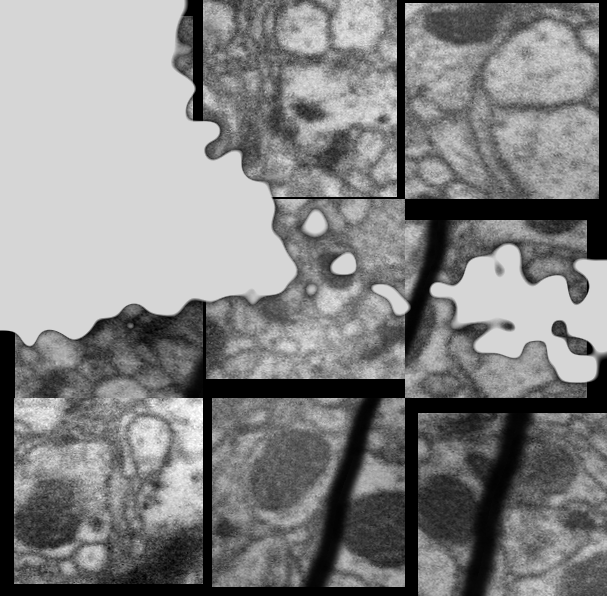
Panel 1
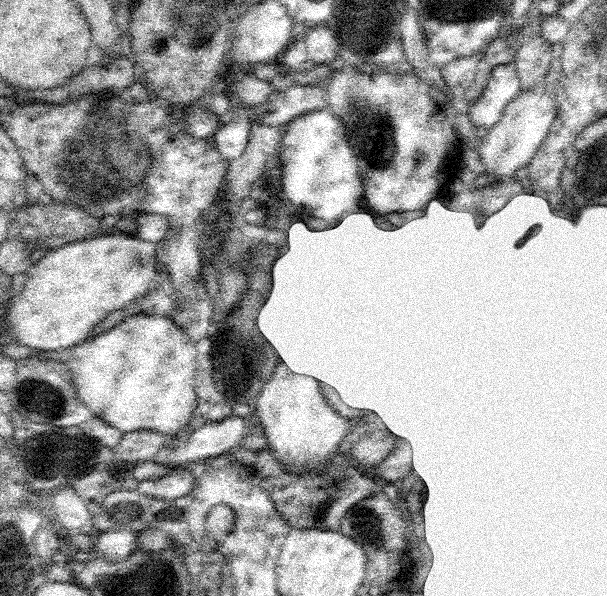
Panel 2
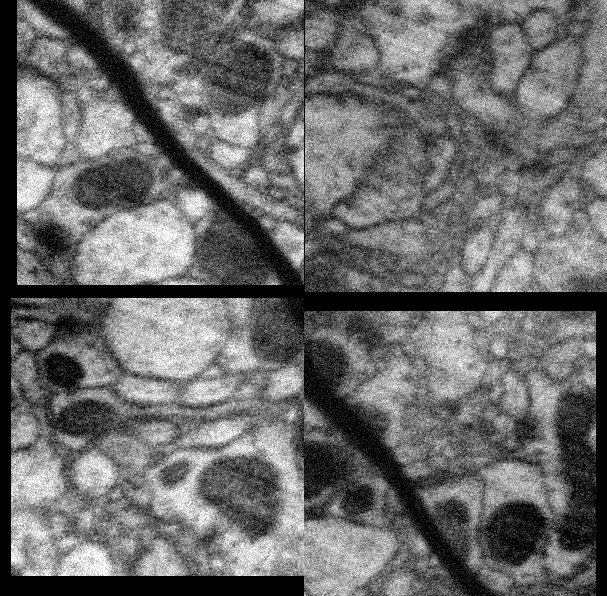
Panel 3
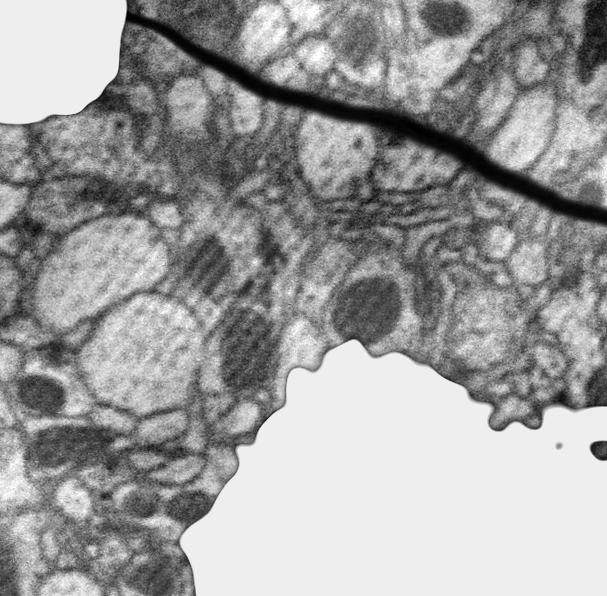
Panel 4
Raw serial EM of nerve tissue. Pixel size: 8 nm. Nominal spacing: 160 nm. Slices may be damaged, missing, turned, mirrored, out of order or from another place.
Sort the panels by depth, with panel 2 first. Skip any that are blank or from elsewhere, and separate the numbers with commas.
2, 4, 3, 1

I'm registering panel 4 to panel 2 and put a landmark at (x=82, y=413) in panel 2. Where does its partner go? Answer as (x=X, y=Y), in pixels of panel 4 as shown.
(x=86, y=406)

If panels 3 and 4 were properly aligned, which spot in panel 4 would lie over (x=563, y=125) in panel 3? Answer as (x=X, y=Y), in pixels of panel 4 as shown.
(x=560, y=147)

